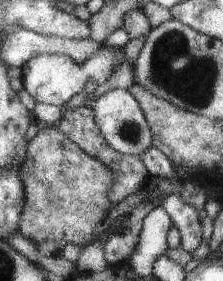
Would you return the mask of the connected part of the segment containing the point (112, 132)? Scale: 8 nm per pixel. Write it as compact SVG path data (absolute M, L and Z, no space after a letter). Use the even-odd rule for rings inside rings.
M113 89L95 102L95 119L112 148L127 155L141 155L153 146L153 132L140 101L129 89Z

